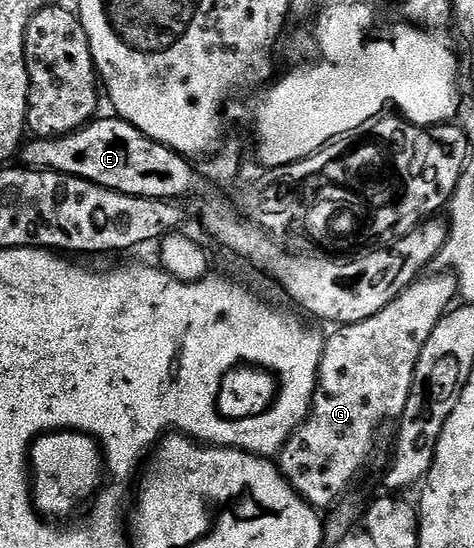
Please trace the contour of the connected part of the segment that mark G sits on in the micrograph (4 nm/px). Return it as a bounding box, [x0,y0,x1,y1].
[278,275,458,510]

